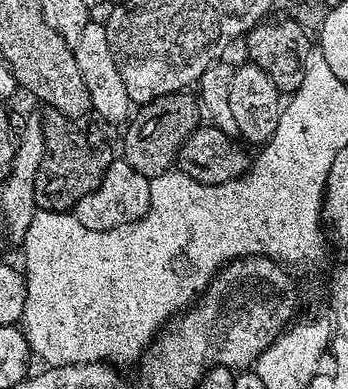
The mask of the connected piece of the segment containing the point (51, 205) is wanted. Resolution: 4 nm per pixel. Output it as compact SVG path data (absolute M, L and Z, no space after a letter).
M46 108L41 113L43 129L43 147L49 145L49 161L39 164L35 176L34 203L38 210L49 209L53 213L72 210L88 193L94 193L101 185L106 169L105 161L93 161L94 142L87 134L80 133L74 122L59 111Z

